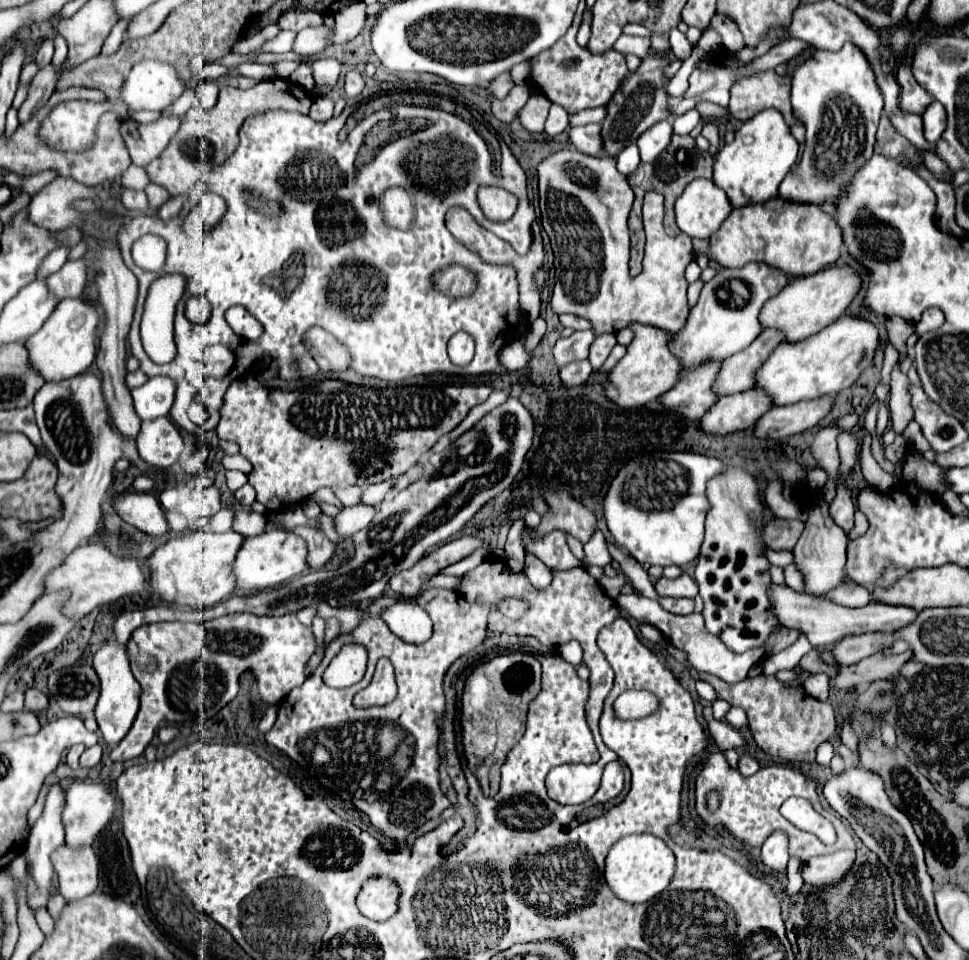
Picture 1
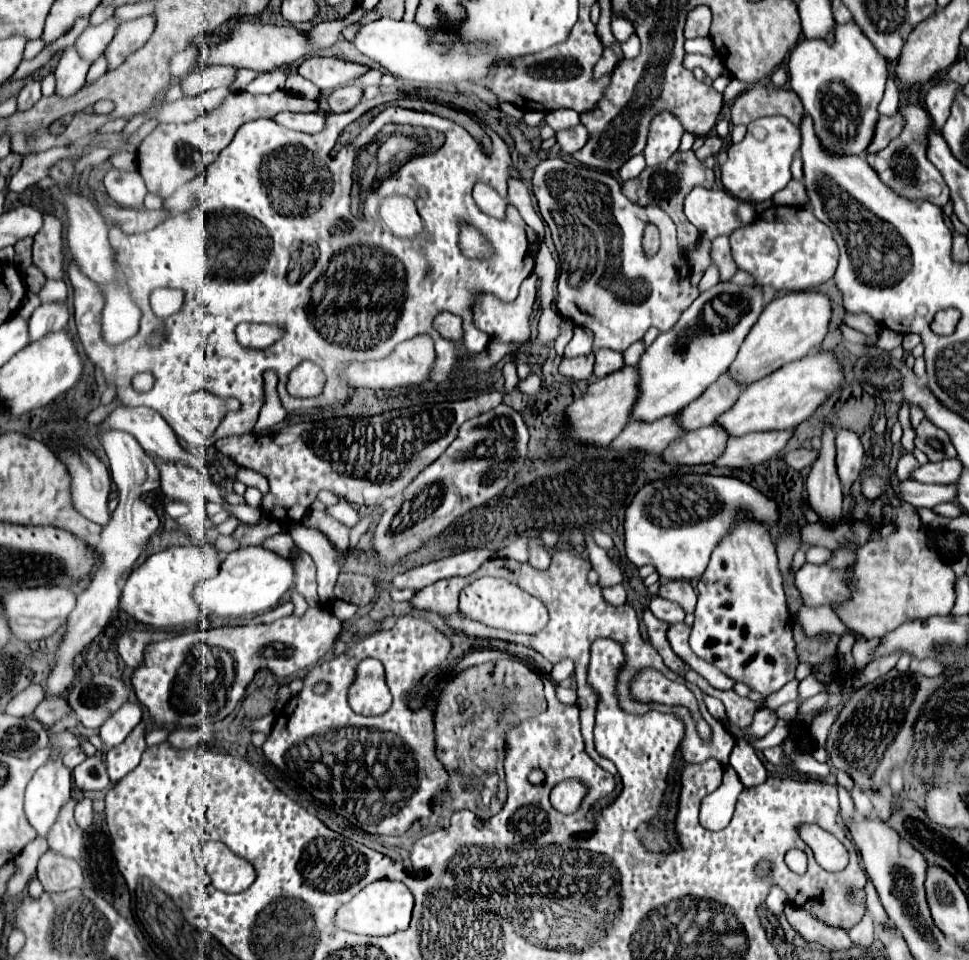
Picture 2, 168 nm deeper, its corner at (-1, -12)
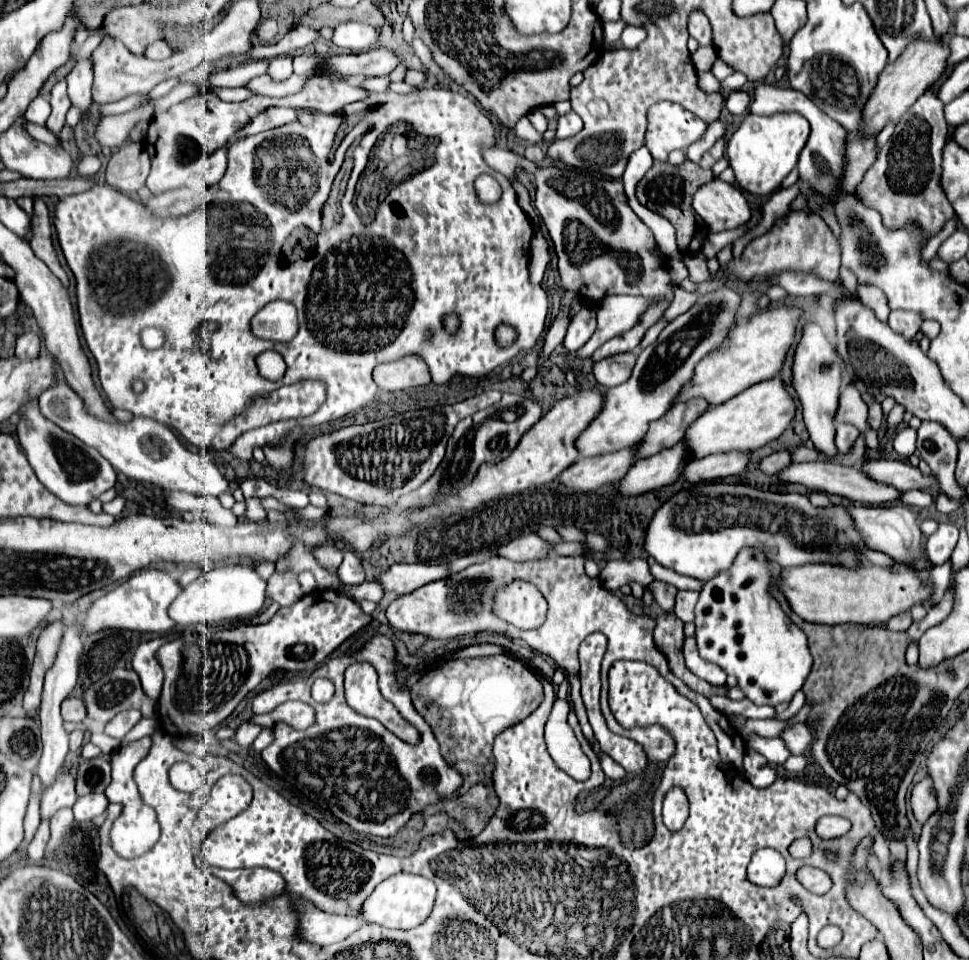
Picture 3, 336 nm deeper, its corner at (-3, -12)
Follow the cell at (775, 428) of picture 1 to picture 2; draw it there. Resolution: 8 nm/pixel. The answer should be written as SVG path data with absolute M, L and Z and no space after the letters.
M769 431L743 435L741 439L729 439L723 455L719 455L713 465L731 469L759 465L781 453L791 435L791 431Z

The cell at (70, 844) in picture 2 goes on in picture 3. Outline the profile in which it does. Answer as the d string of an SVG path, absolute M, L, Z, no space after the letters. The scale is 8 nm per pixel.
M63 771L57 777L57 783L51 789L47 789L41 799L41 819L51 819L59 809L73 807L75 801L77 801L75 779L71 773Z

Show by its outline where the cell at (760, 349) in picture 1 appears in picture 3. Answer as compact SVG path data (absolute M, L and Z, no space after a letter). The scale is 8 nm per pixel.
M689 399L685 403L675 403L663 419L657 419L649 425L649 431L641 443L639 459L651 457L661 449L679 443L681 435L685 435L685 431L689 429L689 423L693 423L693 419L697 419L697 415L701 415L705 409L709 409L709 403L705 403L705 399Z

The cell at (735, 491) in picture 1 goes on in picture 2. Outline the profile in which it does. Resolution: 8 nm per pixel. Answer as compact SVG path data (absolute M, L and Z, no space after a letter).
M739 521L731 535L715 547L697 583L695 621L689 637L693 653L763 697L795 679L799 665L781 581L775 543L767 527L757 521Z

